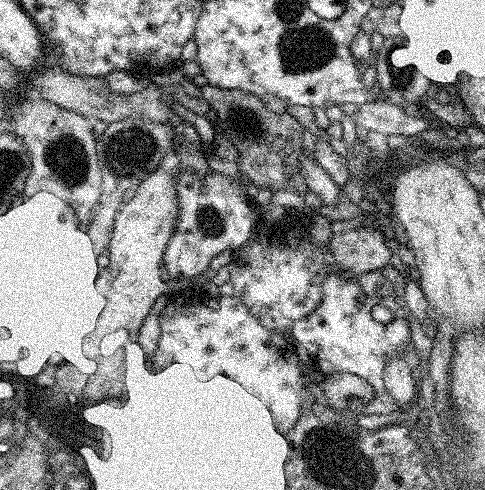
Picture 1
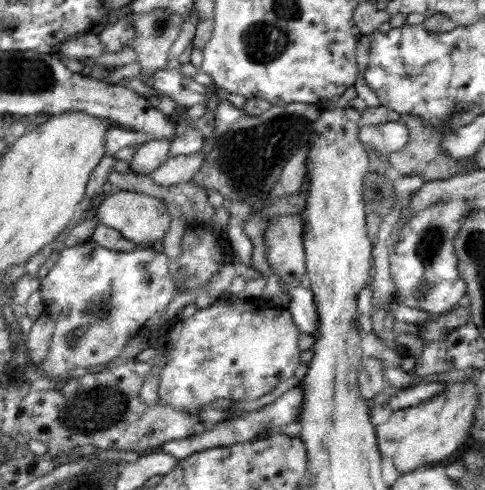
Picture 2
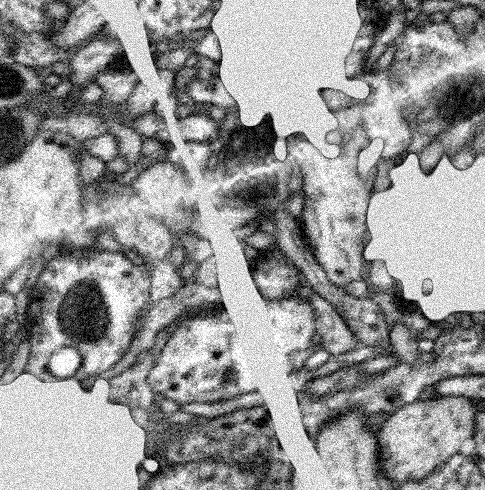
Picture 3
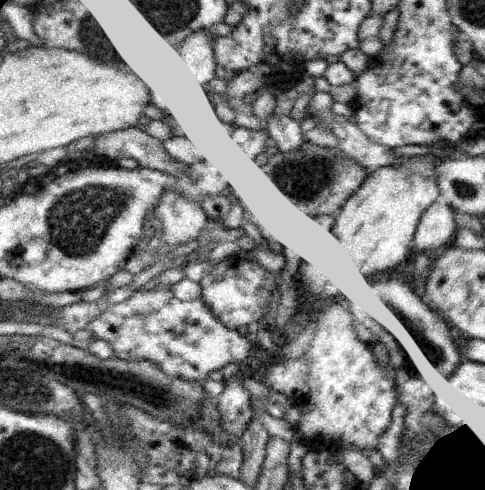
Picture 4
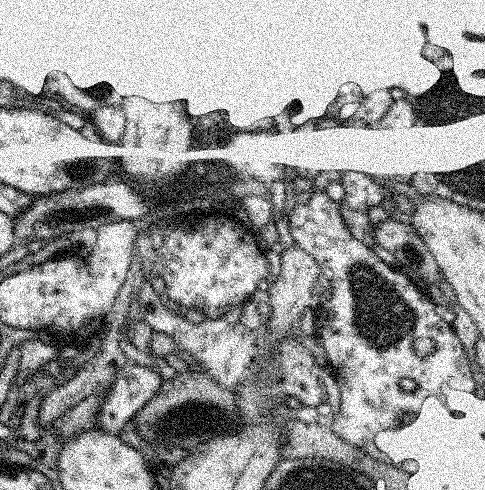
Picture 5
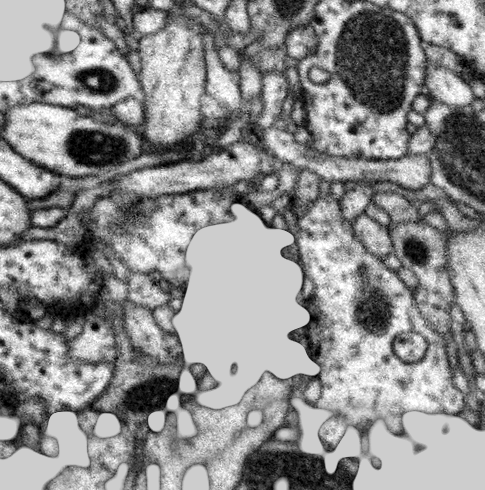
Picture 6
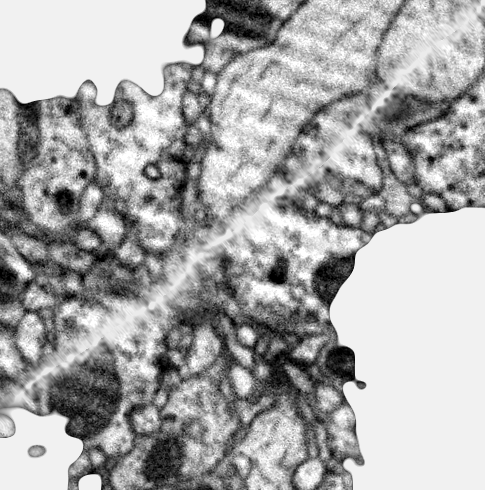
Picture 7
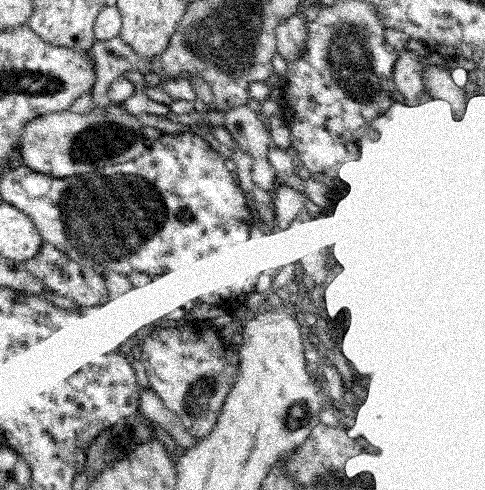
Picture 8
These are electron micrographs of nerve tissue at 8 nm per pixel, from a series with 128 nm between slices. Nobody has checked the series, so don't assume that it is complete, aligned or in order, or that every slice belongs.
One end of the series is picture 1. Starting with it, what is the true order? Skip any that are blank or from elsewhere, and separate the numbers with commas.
1, 2, 3, 4, 5, 6, 7, 8

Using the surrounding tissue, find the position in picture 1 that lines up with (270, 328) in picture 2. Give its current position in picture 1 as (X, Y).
(186, 312)

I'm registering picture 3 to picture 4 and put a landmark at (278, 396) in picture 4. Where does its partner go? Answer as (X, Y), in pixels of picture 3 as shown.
(380, 316)

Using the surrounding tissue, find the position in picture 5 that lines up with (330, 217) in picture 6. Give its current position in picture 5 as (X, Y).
(329, 226)

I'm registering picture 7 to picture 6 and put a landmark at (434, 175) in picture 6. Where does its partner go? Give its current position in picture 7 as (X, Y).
(36, 283)

